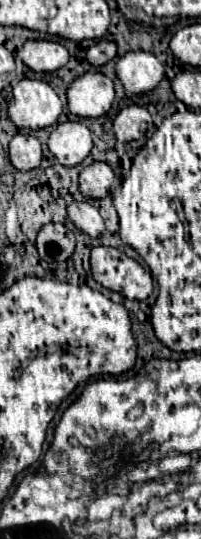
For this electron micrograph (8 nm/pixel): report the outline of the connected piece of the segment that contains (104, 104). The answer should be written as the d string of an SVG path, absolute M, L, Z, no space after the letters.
M87 71L67 89L69 111L77 117L101 117L111 109L115 91L113 81L103 73Z

